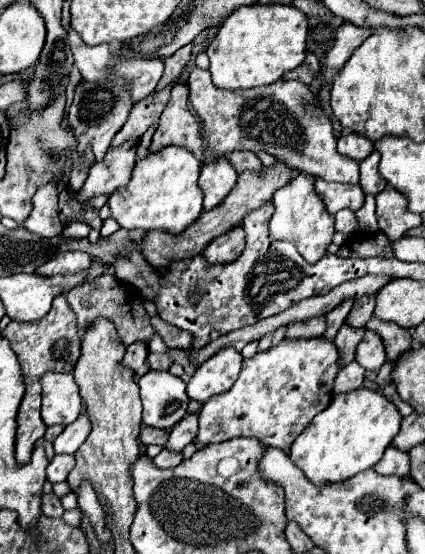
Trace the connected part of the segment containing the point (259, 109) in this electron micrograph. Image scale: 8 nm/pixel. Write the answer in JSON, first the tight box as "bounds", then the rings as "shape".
{"bounds":[188,68,358,184],"shape":[[[194,68],[188,78],[188,88],[192,108],[200,116],[208,146],[216,156],[232,150],[264,150],[278,160],[286,160],[298,172],[320,176],[326,182],[358,184],[358,162],[336,150],[332,124],[306,84],[278,80],[262,88],[230,92],[214,88],[208,70]]]}

